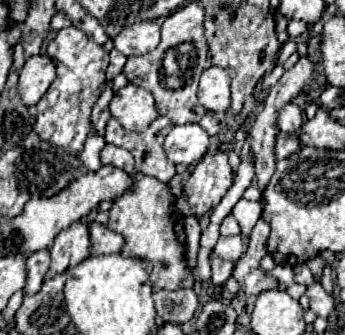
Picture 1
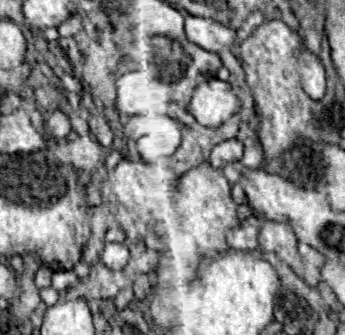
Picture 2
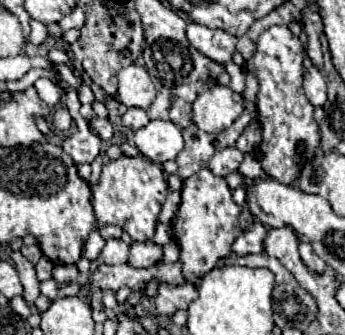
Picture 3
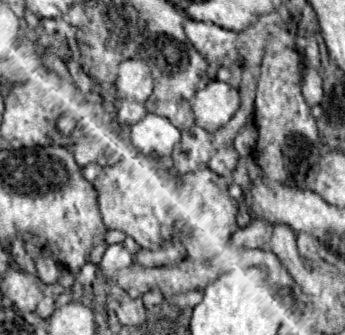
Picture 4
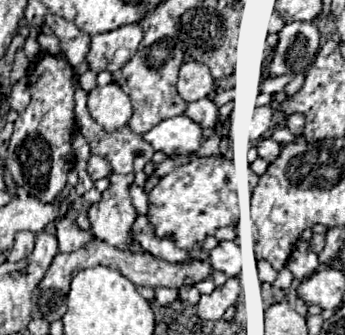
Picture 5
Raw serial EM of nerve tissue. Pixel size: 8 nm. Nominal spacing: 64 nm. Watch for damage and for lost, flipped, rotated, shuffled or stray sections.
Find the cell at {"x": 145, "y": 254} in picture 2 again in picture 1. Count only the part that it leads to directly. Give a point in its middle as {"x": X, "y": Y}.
{"x": 221, "y": 270}

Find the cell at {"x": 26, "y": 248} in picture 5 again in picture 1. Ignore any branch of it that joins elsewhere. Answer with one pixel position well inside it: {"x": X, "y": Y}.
{"x": 37, "y": 264}

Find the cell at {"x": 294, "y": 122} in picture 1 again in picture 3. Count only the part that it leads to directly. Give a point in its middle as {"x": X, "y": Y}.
{"x": 61, "y": 119}

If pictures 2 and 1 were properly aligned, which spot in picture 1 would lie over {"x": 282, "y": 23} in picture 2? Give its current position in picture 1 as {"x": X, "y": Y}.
{"x": 61, "y": 29}

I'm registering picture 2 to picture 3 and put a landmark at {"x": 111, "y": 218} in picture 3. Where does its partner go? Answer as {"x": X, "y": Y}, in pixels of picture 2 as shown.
{"x": 112, "y": 224}

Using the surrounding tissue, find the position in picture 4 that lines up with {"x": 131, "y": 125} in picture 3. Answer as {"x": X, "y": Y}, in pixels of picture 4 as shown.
{"x": 127, "y": 121}

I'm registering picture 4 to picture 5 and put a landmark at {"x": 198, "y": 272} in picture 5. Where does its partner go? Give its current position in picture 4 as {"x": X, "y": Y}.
{"x": 143, "y": 276}

